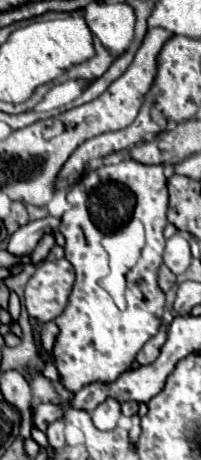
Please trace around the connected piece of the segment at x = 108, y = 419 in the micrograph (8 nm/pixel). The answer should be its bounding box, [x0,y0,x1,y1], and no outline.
[90,398,120,430]

